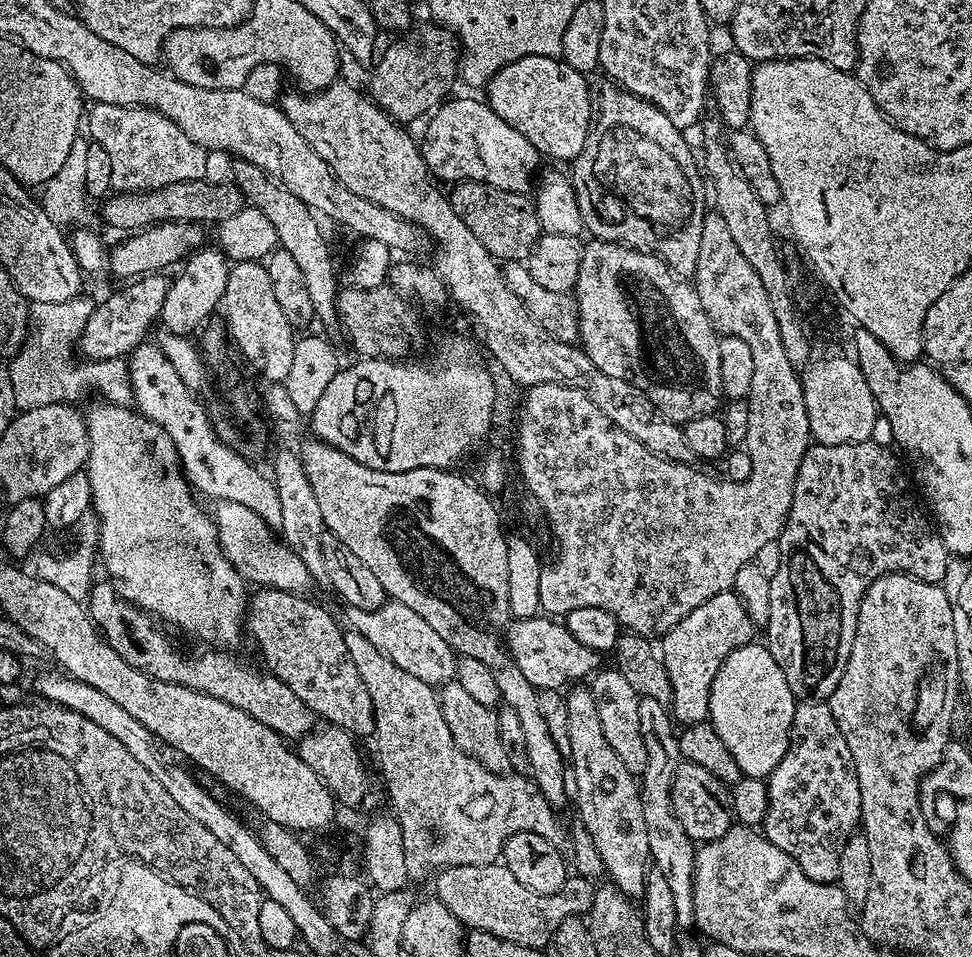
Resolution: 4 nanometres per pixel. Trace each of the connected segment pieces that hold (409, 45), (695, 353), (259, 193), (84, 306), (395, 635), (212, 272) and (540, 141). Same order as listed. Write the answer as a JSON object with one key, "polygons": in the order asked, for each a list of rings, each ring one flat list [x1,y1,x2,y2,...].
{"polygons":[[[443,26,431,27,422,29,417,36,408,34,393,39,396,41,385,50,384,57,380,56,375,61,376,73,372,76,371,99,397,122,416,120,419,116,427,117,444,103,451,93,448,91,451,90,452,83,457,83,460,56,456,33]],[[596,238,591,242,593,244,583,245,574,287,582,351,602,374,631,384,643,399,675,424,683,426,698,416,713,415,722,404,718,333,710,318,706,318,695,287,653,253,639,252,626,244,615,244,613,240]],[[233,159,231,163,231,183,238,186,238,190,251,207,262,210,263,216,274,226,279,247,284,248,286,254,293,256,295,264,301,268,310,299,314,301,316,320,319,323,335,325,337,323,336,297,338,295,336,264,332,261,328,240,324,237,323,230,320,229,321,221,317,219,312,209,306,206,306,202,302,202,302,198,294,198,294,194,290,194,290,190,278,186,278,182,274,182,265,172,258,170,258,166,237,159]],[[81,294,66,303,31,303,29,336,7,365,12,392,25,409,54,404,76,404,88,390,96,389,107,403,127,407,132,401,127,361,120,357,108,360,81,359,74,362,76,343,84,336,86,323,96,308,95,299]],[[385,602,381,608,375,608,373,612,363,612,357,608,351,609,347,613,348,620,353,629,361,632,364,637,374,645,377,650,394,666,406,670,406,674,412,674,422,682,433,686,443,686,455,677,457,653,452,651,452,647,442,638,438,638,438,633,430,630,410,606,402,606,395,602]],[[201,246,191,253,179,269,181,270,180,277,169,283,166,290,166,302,162,302,160,311,159,323,163,331,191,337,199,333,213,319,212,311,215,308,217,311,223,305,230,261,219,247,208,247]],[[523,56,498,70,489,78,486,85,486,102,522,138,526,138,540,153,541,157,552,160,571,162,578,154,582,154,582,146,586,146,588,127,594,115,594,96,588,92,589,77,585,73,574,70,569,64,561,63,555,56]]]}

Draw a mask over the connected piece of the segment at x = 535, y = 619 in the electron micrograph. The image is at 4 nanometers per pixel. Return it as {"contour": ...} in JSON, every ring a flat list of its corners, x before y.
{"contour":[[537,614,525,620,516,618,513,624,506,628,506,647,508,655,526,674,526,682,530,682,536,689,563,689,563,684,573,685,585,676,591,677,601,667,601,653,587,649,578,642,564,622,557,622,544,614]]}

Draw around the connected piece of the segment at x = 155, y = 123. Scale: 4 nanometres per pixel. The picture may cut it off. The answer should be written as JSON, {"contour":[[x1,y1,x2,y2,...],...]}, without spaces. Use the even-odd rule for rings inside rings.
{"contour":[[93,103,92,109,86,112,86,132,90,137,91,143,102,146,102,150,106,150,106,155,110,158,110,182,112,183,112,192,149,192,155,188,161,188,167,184,174,182,186,182,187,180,202,180,209,174,208,172,208,156,209,153,202,146,198,146,198,142,190,142,190,138,186,138,186,134,182,134,182,130,178,130,178,126,174,126,172,122,160,112,155,112,153,108,131,108,130,106,114,106,113,104]]}

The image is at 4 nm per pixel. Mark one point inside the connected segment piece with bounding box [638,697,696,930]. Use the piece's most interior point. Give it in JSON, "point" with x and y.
{"point":[671,852]}

